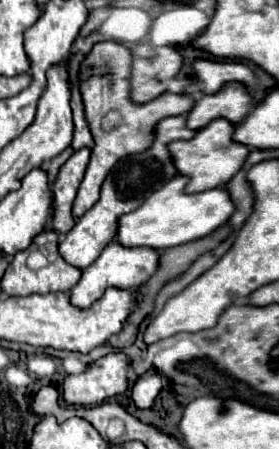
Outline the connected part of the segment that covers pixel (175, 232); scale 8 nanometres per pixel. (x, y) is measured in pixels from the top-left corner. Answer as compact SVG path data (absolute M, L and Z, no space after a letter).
M175 176L163 188L155 190L137 210L123 214L117 220L117 242L125 248L147 246L153 250L165 250L205 238L229 220L229 216L233 214L233 204L229 204L225 188L213 188L199 194L185 194L185 184L187 178Z

